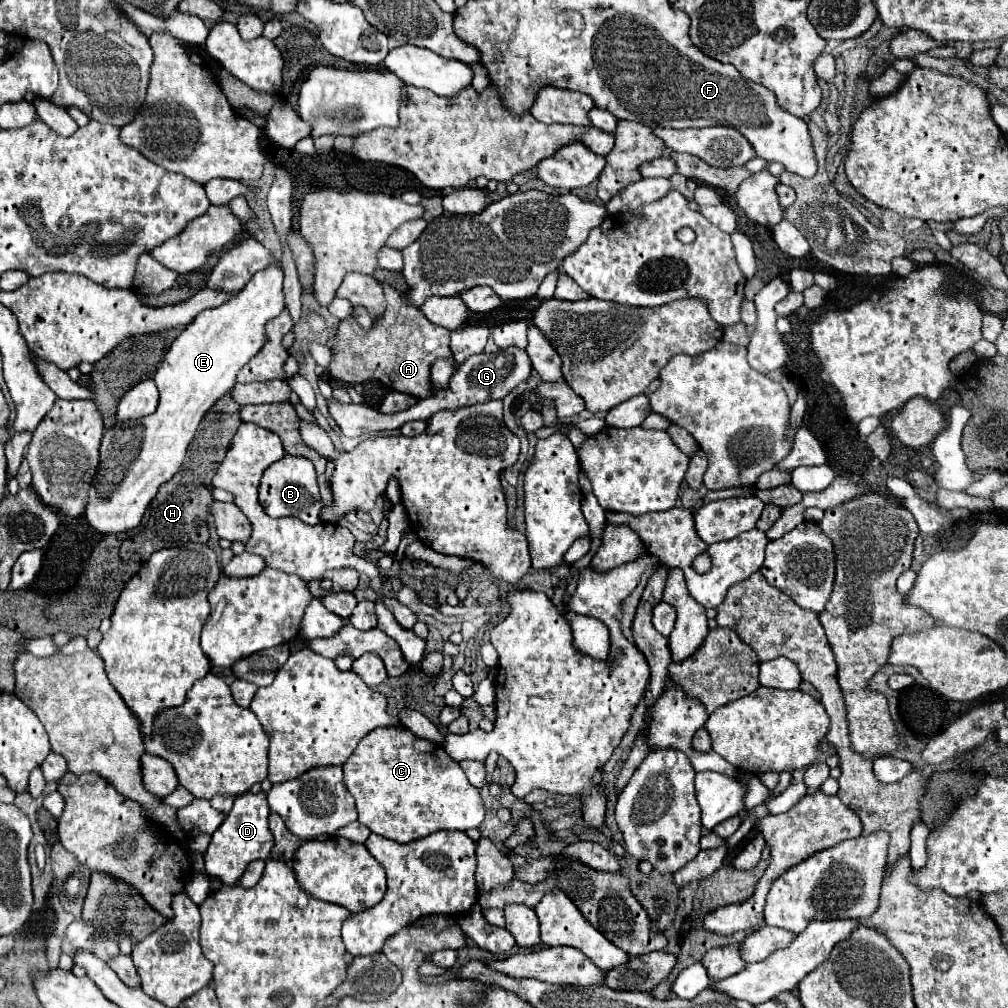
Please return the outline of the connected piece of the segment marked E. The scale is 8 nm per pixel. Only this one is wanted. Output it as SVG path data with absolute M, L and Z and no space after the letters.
M270 264L256 272L226 304L200 312L172 342L154 374L154 382L160 390L156 412L144 420L116 422L104 432L100 464L88 490L84 512L92 530L100 534L120 534L140 524L160 484L180 470L202 416L236 384L238 370L264 346L264 324L286 306L282 278L282 268Z

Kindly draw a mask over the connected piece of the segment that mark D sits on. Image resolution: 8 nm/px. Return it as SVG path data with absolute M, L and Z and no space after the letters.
M246 792L236 796L234 808L222 822L222 826L212 834L212 840L208 844L204 862L206 862L206 872L212 876L218 876L222 882L228 886L236 884L238 878L242 876L244 868L252 860L268 860L270 858L270 848L274 844L274 838L268 830L268 800L264 792Z

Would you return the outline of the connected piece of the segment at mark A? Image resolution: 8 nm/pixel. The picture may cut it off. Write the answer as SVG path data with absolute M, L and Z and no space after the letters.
M380 284L386 298L386 310L380 320L374 320L370 330L364 330L354 316L348 316L338 326L336 348L332 350L332 362L328 366L328 376L346 384L362 384L368 380L380 380L392 390L412 394L414 398L428 398L432 388L430 368L436 360L452 360L450 332L442 326L432 324L422 316L422 312L410 304L408 296L392 288L390 284Z

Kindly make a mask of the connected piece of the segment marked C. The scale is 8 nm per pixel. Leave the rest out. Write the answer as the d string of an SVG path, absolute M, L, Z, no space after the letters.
M384 726L372 730L352 752L352 756L346 760L342 768L344 768L344 784L356 800L358 822L368 826L374 834L396 840L400 844L420 840L440 830L478 828L484 820L484 806L480 792L476 786L470 784L460 764L452 760L440 744L436 746L434 742L412 734L404 726Z

